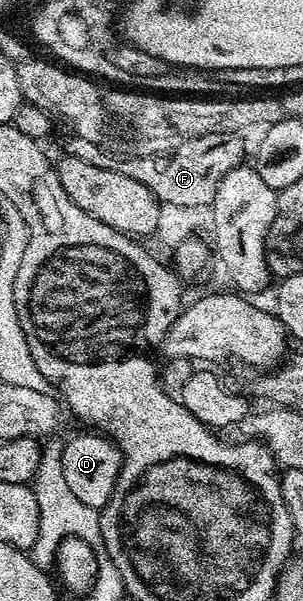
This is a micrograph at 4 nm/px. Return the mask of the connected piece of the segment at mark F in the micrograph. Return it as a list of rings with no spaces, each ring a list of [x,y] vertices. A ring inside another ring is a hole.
[[[226,132],[223,136],[193,136],[190,140],[181,141],[169,154],[122,158],[117,161],[116,167],[119,172],[128,174],[128,178],[144,182],[144,186],[148,186],[148,190],[152,190],[152,194],[156,194],[156,198],[163,205],[175,204],[196,210],[205,204],[206,207],[213,205],[214,196],[218,193],[224,176],[243,163],[242,140],[241,135],[232,132]]]

